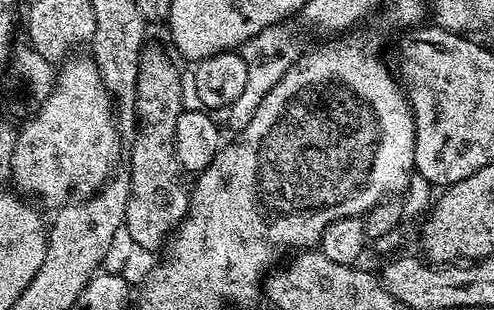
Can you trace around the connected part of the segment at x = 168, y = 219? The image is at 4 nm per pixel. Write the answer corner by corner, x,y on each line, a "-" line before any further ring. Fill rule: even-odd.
152,43
145,44
145,47
140,52
140,58
138,59
138,83
136,84
136,131
131,138
130,144
132,144
132,151
127,152
126,161
128,157
128,166
126,166
126,172
130,179
130,195
128,202
126,203
126,215
124,216
124,225
130,231
132,236
133,246
139,247
140,245
144,249
156,249
160,244
169,240
170,234
180,226
180,222
184,220
184,217
188,213
188,203
190,200
189,190
184,189
184,180
186,180
185,174
182,172
180,164
178,163
178,151
174,147
174,131
178,131
178,115
182,115
186,108
186,102
184,102
184,85
186,89
186,81
180,78
180,69
174,62
168,58
168,53
160,45
152,45

